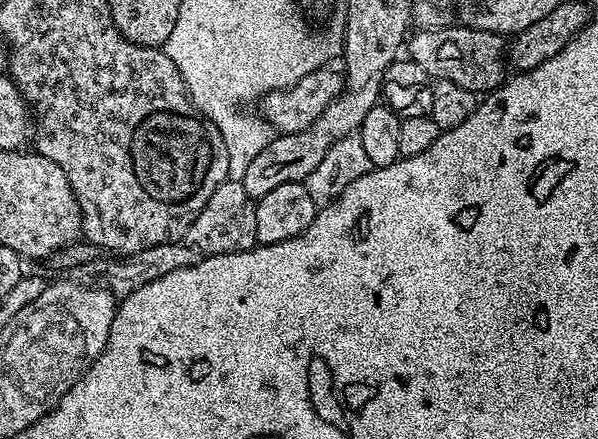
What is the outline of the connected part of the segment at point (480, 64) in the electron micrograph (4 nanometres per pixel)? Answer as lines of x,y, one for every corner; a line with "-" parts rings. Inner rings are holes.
474,24
468,26
439,26
436,30
419,30
410,35
405,46
406,53
412,62
421,64
425,72
433,80
453,80
453,84
461,84
461,88
469,88
476,96
486,96
492,90
503,85
509,74
509,62
505,57
504,35
494,34
492,30
480,30

